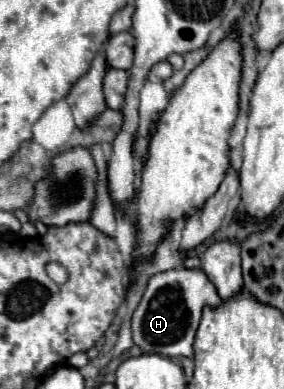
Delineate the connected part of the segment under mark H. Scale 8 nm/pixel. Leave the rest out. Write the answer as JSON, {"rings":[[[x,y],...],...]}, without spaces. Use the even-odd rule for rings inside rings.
{"rings":[[[181,268],[155,274],[149,280],[141,304],[133,312],[133,342],[143,352],[153,352],[169,358],[193,358],[193,338],[201,320],[201,312],[205,306],[219,308],[221,302],[223,300],[219,298],[215,286],[209,282],[203,270]]]}

